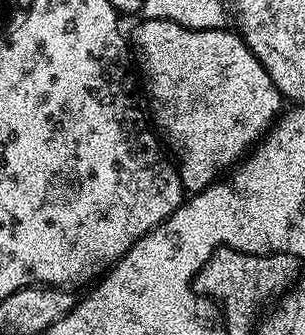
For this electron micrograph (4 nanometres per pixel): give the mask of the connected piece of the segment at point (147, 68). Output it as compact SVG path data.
M142 19L139 24L134 39L132 35L132 51L137 66L138 63L142 66L153 126L177 166L183 192L203 191L219 182L235 165L241 164L248 152L266 138L283 114L284 96L241 34L234 32L233 35L230 29L188 29L163 19Z

